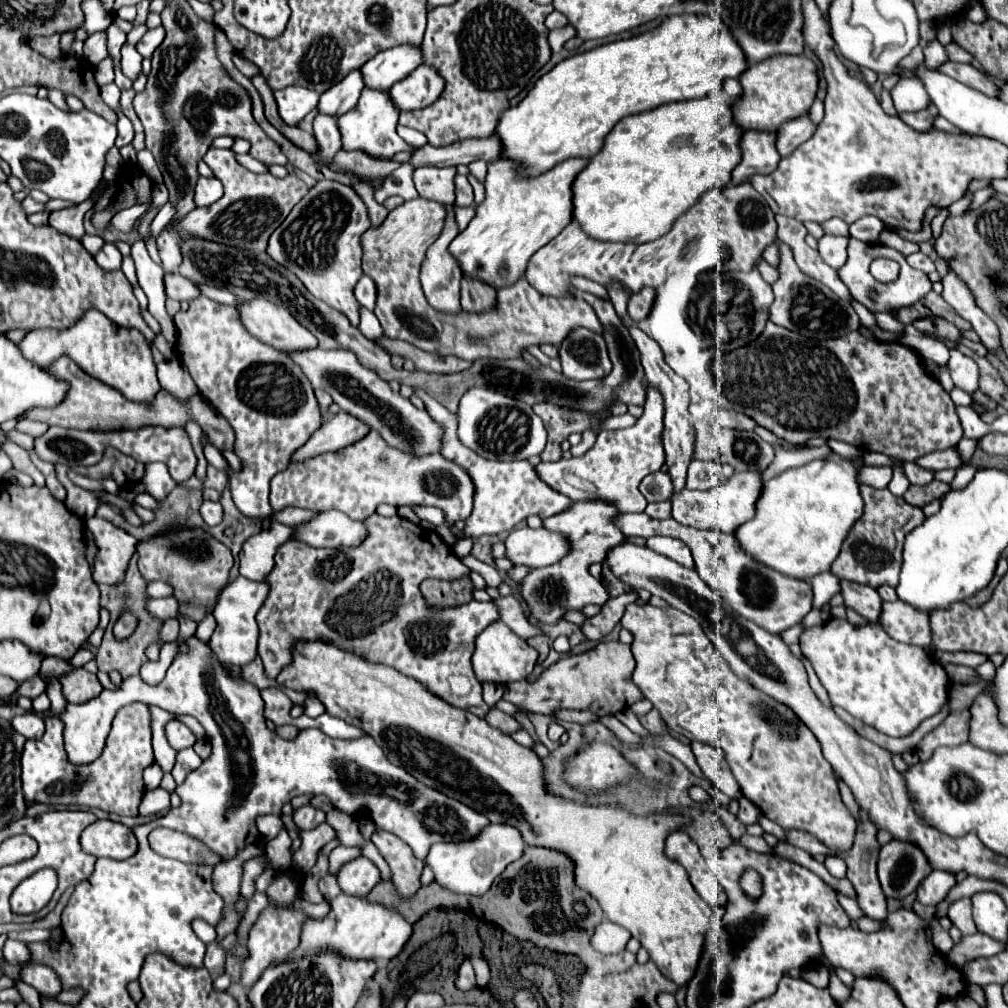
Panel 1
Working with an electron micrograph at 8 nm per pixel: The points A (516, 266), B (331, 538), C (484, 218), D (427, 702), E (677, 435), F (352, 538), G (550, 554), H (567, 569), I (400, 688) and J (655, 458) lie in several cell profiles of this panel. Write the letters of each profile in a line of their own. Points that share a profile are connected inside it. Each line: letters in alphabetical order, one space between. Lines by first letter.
A C
B F
D I
E
G
H
J

